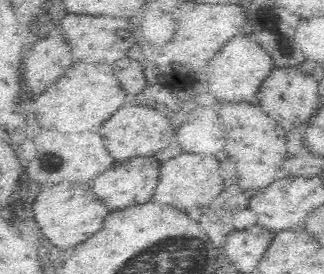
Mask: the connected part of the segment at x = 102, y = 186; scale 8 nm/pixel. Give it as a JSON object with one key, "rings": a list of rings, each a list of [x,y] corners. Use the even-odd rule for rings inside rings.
{"rings":[[[164,155],[153,157],[130,158],[126,161],[117,161],[107,168],[103,174],[99,174],[93,182],[95,196],[111,212],[129,210],[133,206],[143,206],[151,202],[155,194],[155,186],[159,184],[160,166],[163,164]]]}

